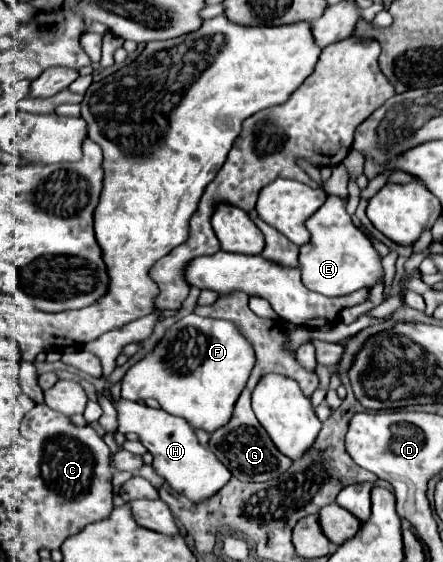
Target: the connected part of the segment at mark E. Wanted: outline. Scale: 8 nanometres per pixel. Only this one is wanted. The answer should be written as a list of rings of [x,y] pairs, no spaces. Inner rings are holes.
[[[329,196],[325,206],[315,212],[305,224],[311,232],[311,240],[299,250],[299,266],[303,272],[303,284],[323,296],[347,296],[363,286],[373,288],[383,278],[381,256],[369,242],[369,238],[353,224],[347,214],[347,202],[339,196]]]

